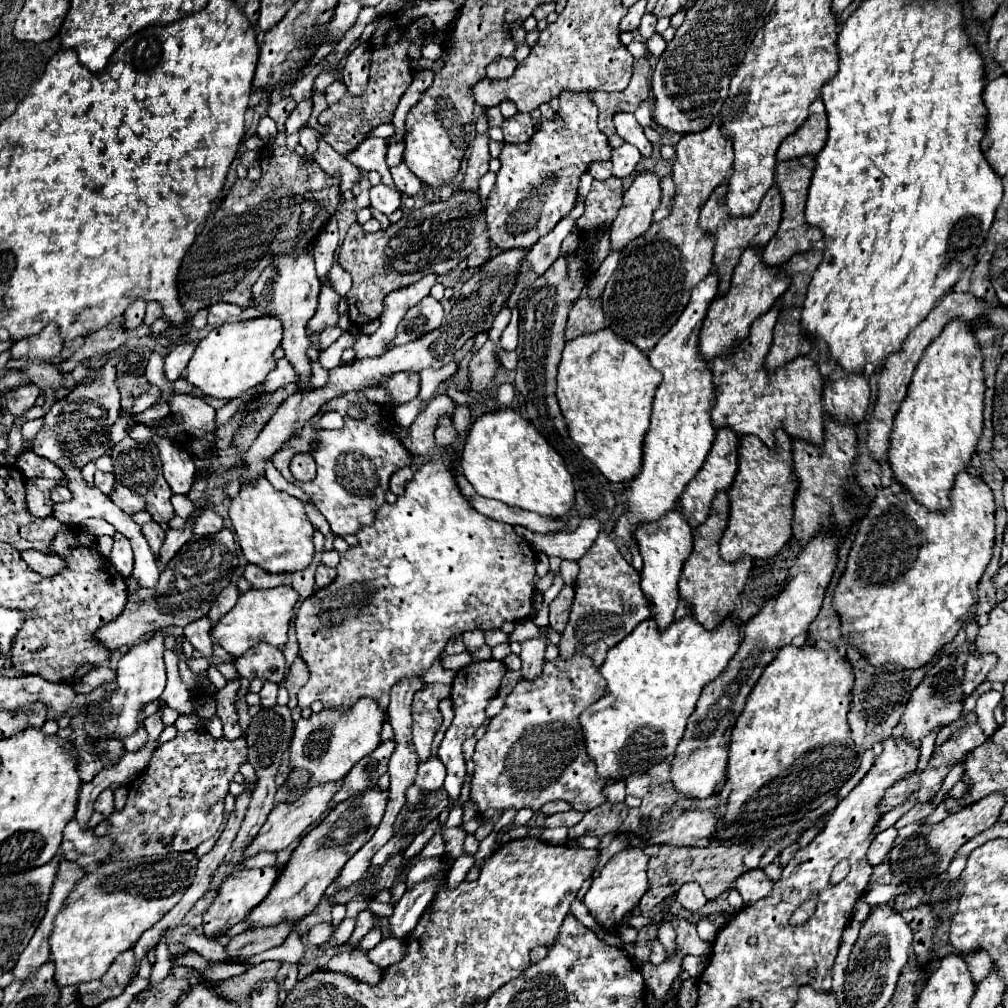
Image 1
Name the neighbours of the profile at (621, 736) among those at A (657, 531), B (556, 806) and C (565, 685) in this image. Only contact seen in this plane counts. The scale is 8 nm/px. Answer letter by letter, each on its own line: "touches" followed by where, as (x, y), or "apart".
A: touches (658, 625)
B: apart
C: touches (583, 732)

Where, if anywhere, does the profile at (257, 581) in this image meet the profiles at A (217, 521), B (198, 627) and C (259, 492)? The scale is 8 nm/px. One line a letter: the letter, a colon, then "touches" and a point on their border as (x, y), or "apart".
A: apart
B: apart
C: touches (267, 570)

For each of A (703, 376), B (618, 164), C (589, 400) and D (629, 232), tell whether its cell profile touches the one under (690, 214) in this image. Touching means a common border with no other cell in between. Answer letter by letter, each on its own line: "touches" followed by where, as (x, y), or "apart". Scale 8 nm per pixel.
A: touches (681, 312)
B: apart
C: touches (626, 339)
D: touches (636, 237)

